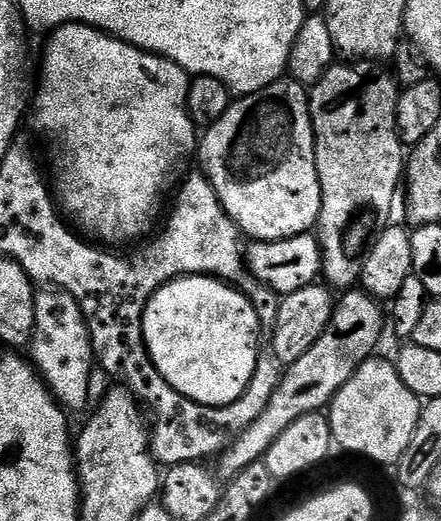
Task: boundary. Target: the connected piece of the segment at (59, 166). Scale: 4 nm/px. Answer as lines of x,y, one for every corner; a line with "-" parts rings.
61,24
49,36
52,37
49,38
48,45
44,48
44,65
40,68
40,89
36,92
36,109
32,112
32,120
36,123
37,130
44,132
45,138
48,139
48,148
52,151
52,168
56,171
55,203
58,205
59,211
85,237
104,246
128,244
131,240
136,240
151,230
152,223
155,222
156,215
159,214
160,207
164,204
164,195
168,191
171,193
177,183
176,171
179,170
180,163
191,152
193,155
194,149
197,147
198,129
188,116
189,73
185,72
182,66
170,62
164,56
143,52
140,48
135,48
133,44
128,44
125,40
119,40
116,36
102,32
98,28
92,28
88,24

